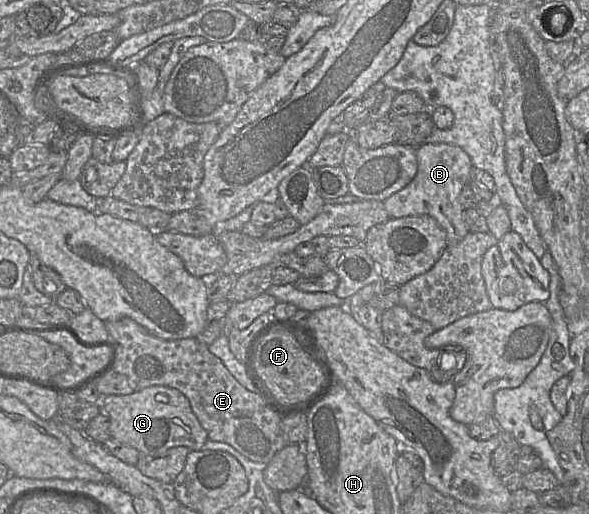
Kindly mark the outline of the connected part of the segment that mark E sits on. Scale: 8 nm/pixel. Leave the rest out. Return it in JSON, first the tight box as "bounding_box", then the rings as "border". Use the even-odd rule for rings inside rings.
{"bounding_box":[105,317,288,464],"border":[[[128,317],[105,323],[109,334],[107,341],[115,350],[112,369],[127,376],[135,391],[154,385],[179,390],[188,398],[194,414],[207,431],[209,440],[229,444],[249,460],[264,464],[269,463],[273,456],[288,444],[281,429],[282,418],[267,406],[258,393],[245,389],[230,374],[223,362],[209,351],[208,345],[197,338],[161,339]]]}

